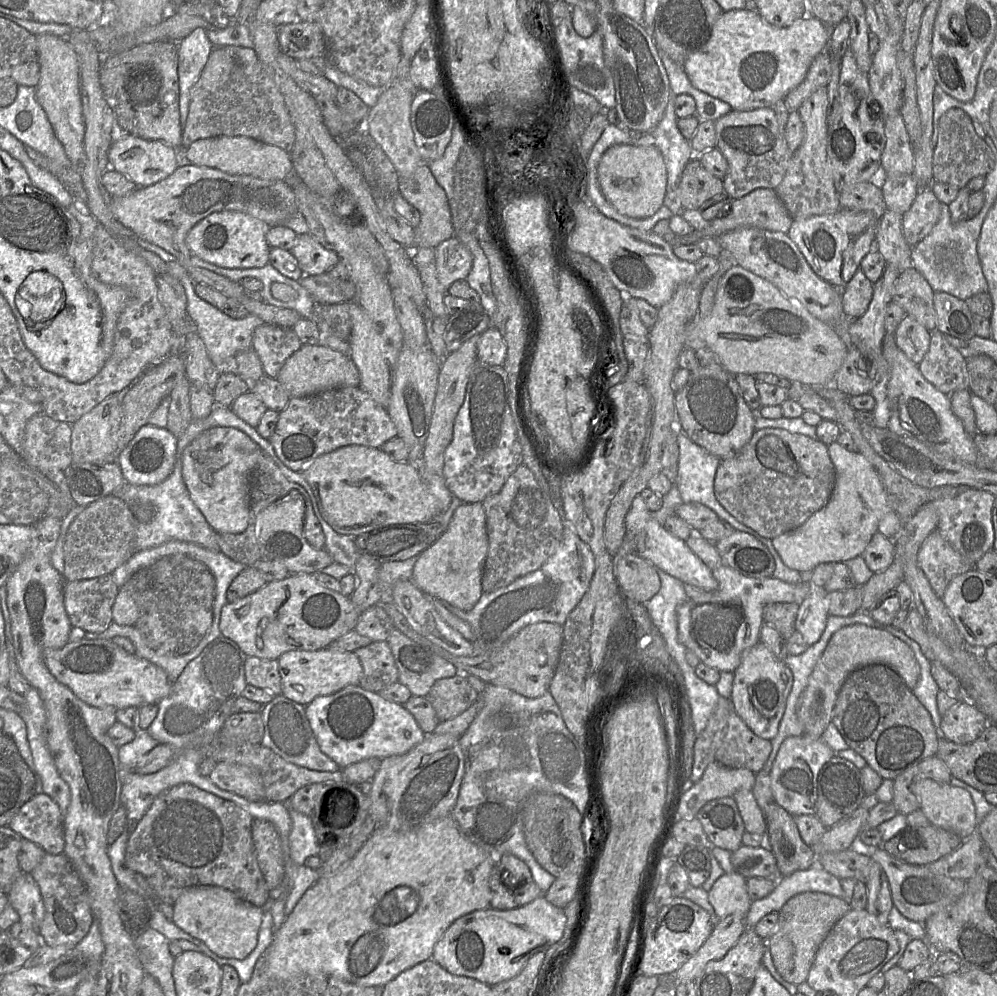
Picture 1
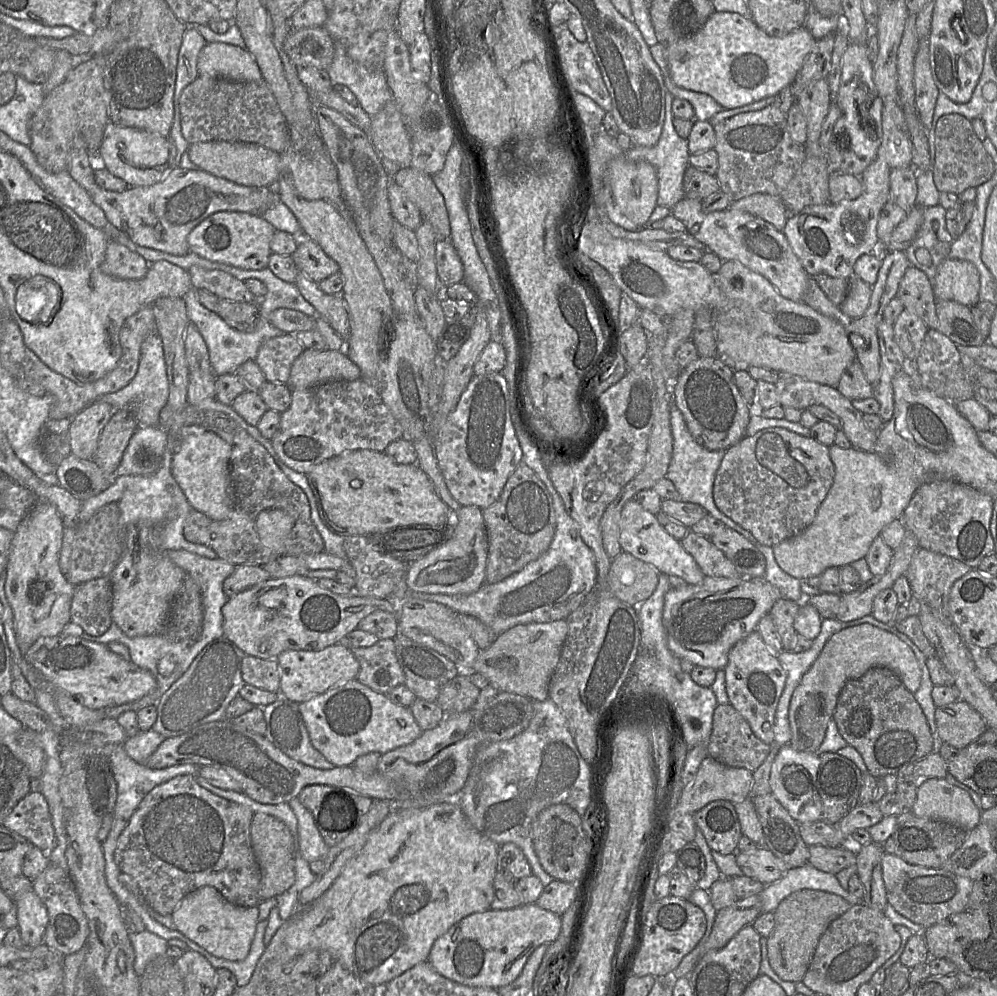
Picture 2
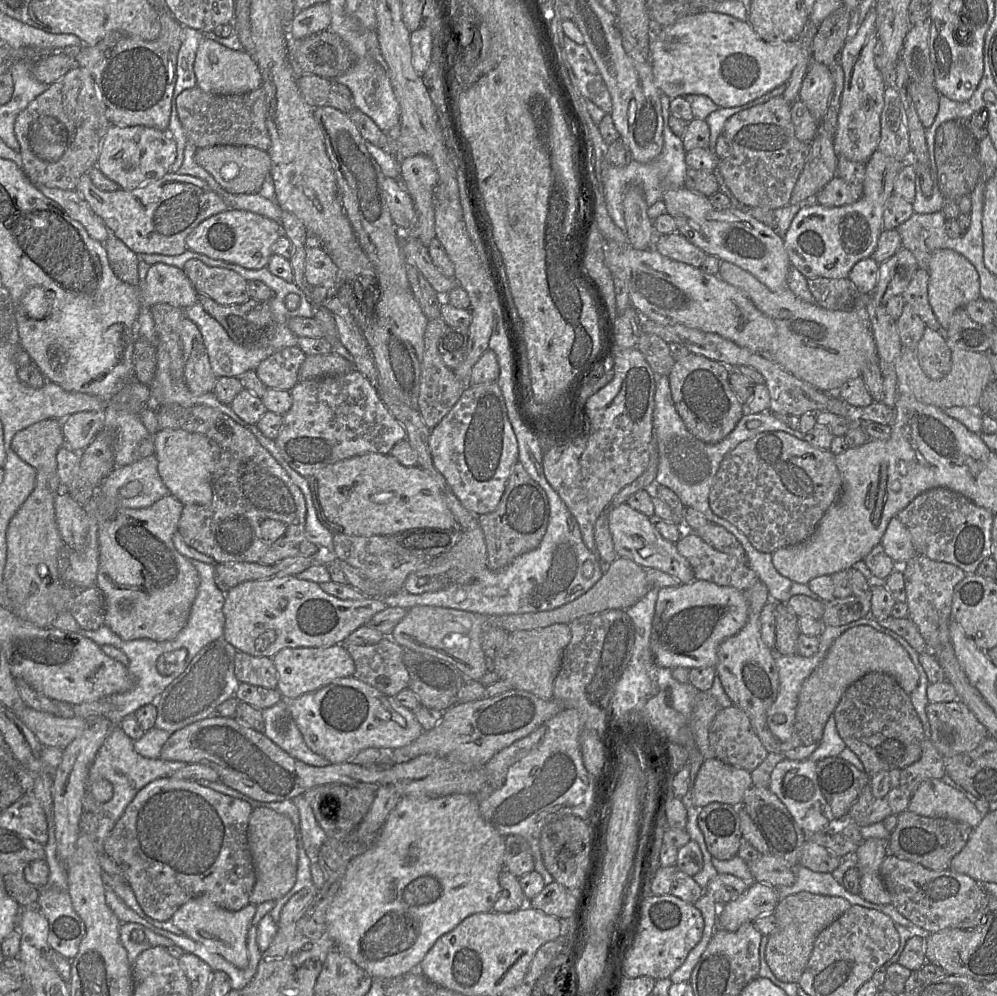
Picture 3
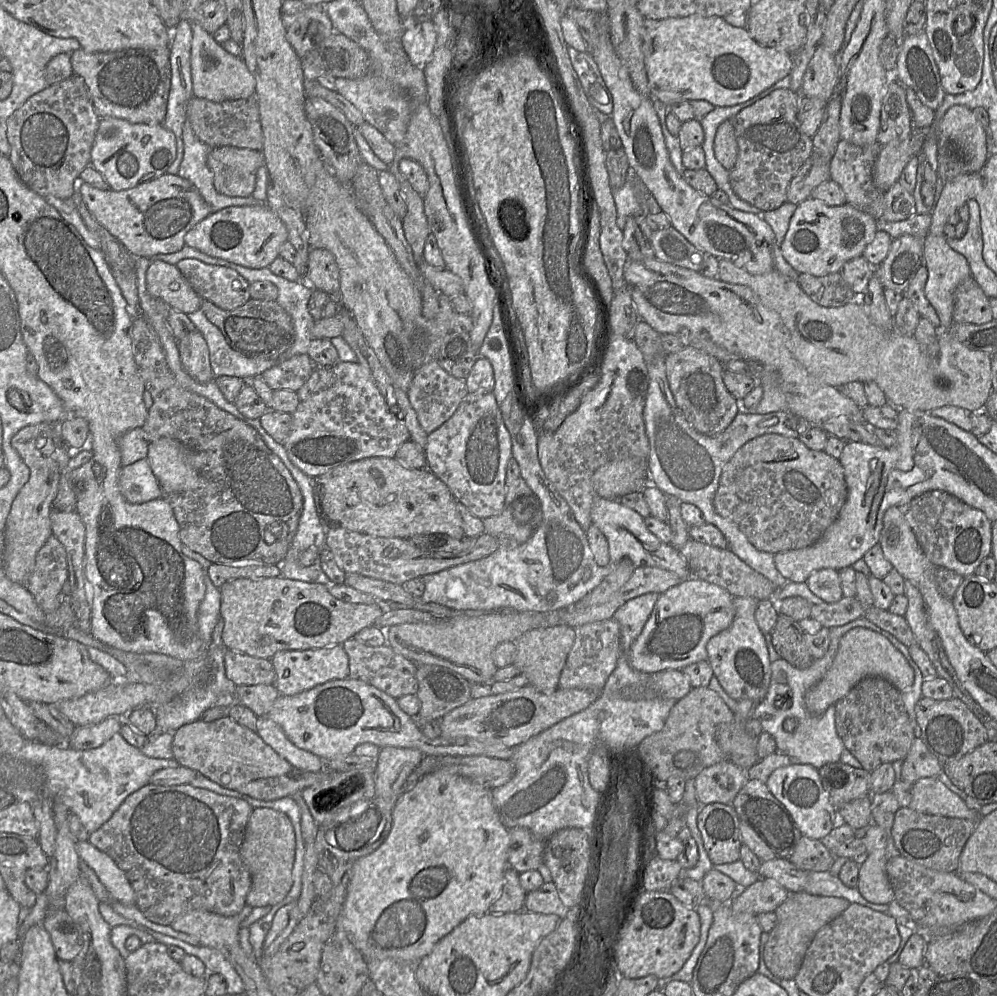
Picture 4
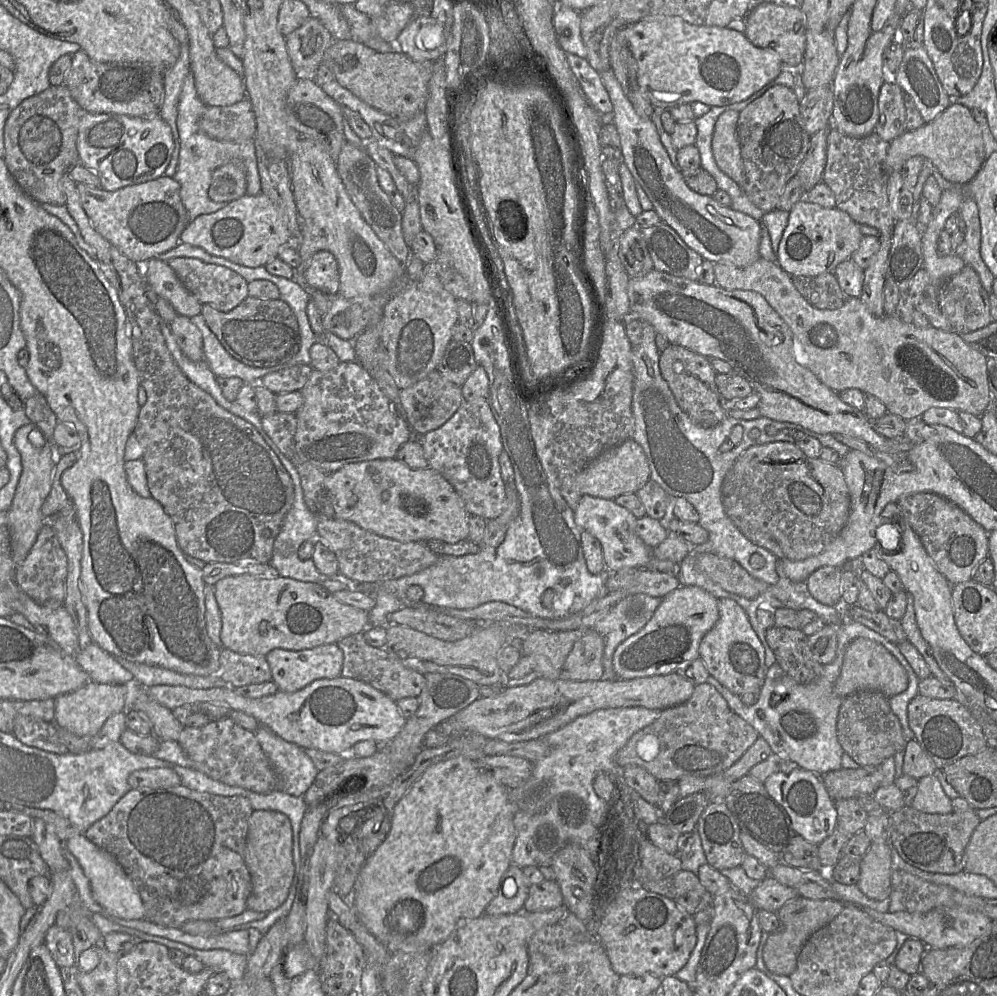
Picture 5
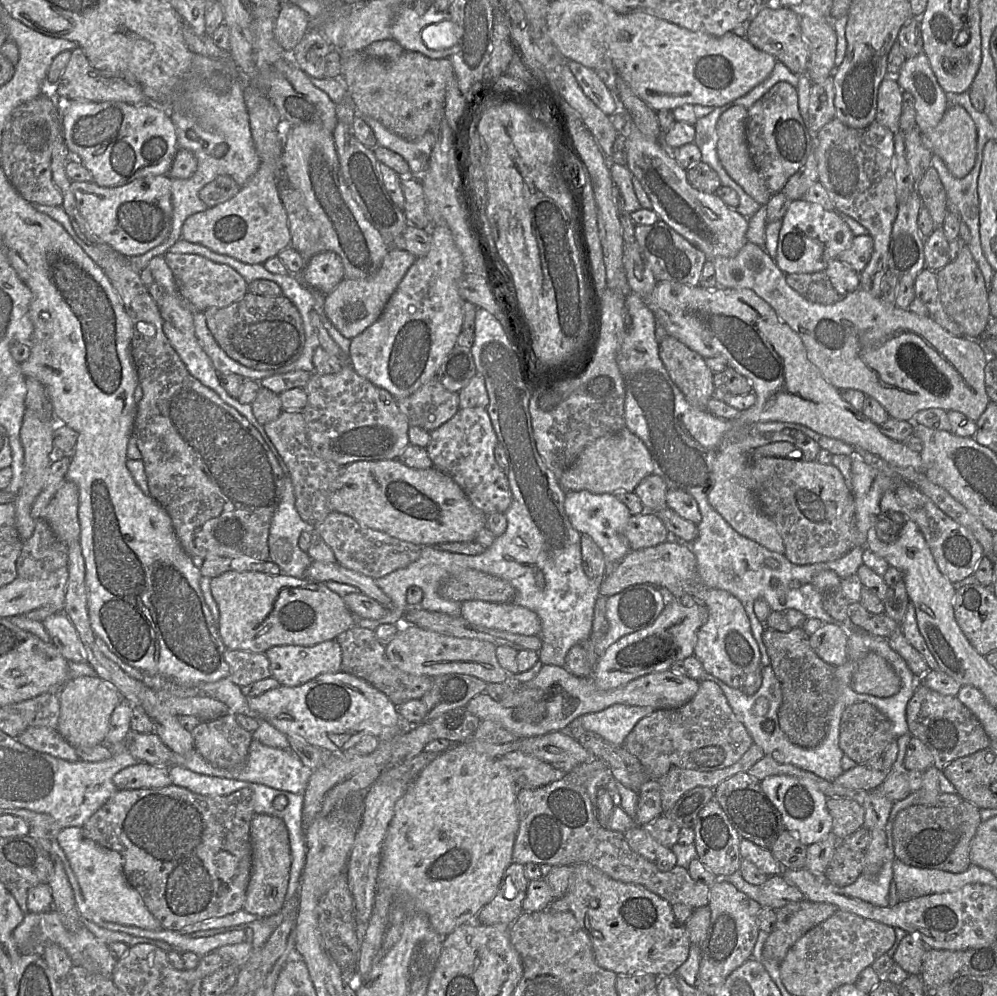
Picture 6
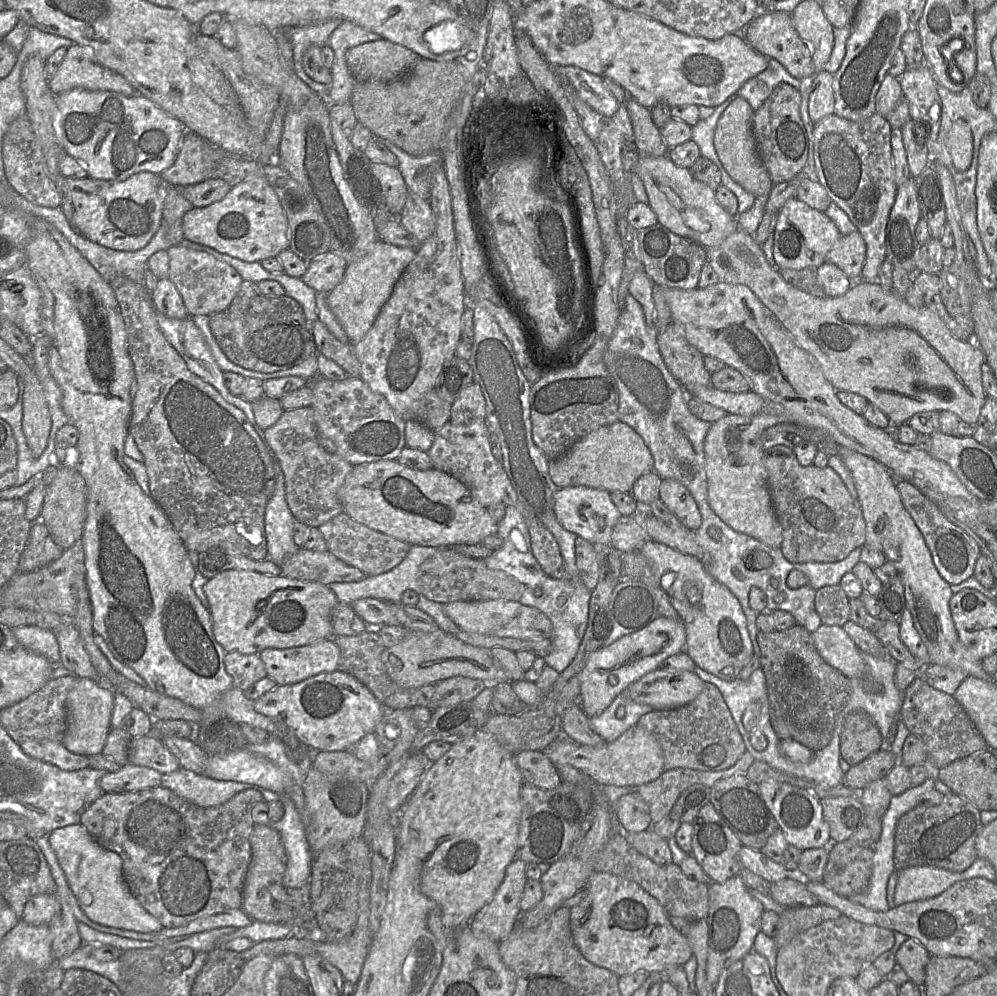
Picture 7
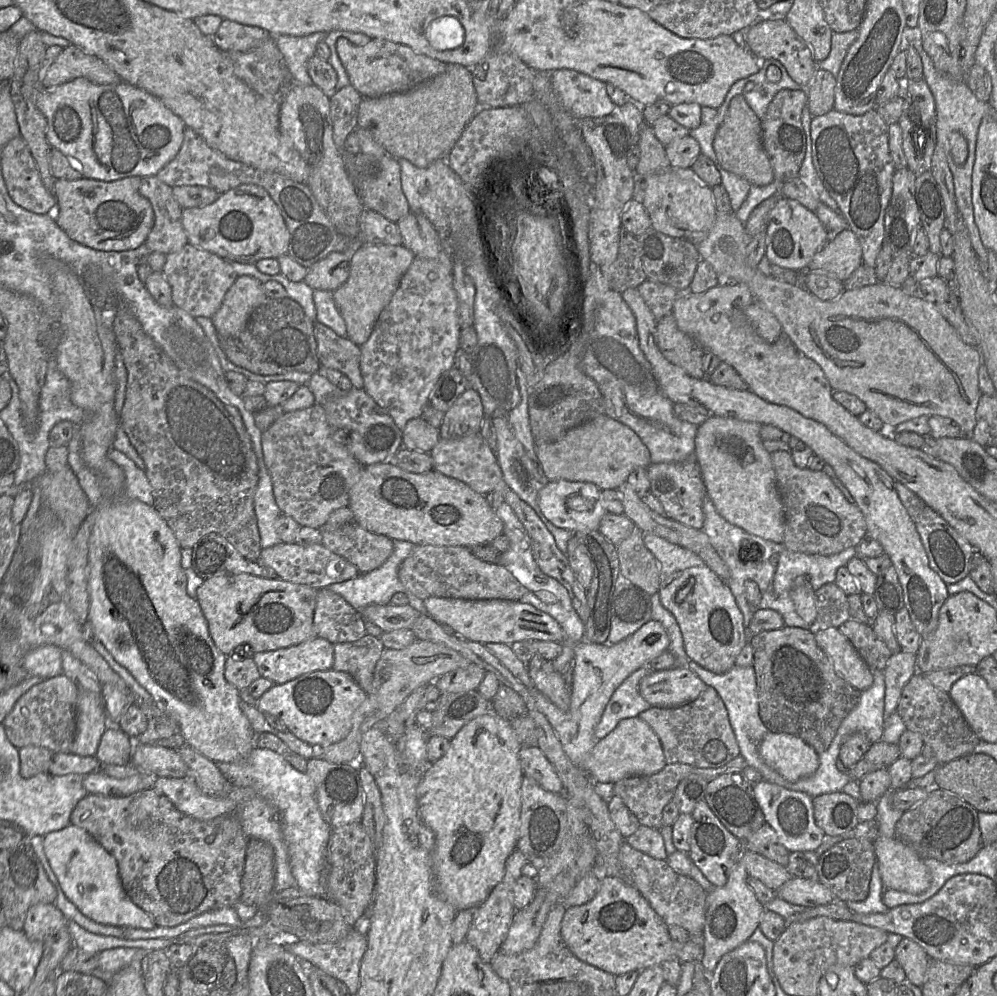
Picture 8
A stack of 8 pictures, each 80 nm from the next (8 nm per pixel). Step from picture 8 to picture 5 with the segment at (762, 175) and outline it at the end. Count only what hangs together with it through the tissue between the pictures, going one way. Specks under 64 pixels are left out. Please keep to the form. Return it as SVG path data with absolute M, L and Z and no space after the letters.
M727 110L719 116L712 139L712 152L720 169L741 186L745 170L738 133L739 114L738 111Z

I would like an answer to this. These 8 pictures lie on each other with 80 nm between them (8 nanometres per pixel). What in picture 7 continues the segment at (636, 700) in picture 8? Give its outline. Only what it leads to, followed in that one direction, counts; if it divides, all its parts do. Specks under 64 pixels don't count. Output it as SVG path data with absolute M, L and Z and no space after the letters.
M626 689L620 693L612 703L598 716L589 718L590 727L600 735L607 743L613 742L625 731L638 723L639 718L653 710L650 705L640 704L633 701L627 694Z

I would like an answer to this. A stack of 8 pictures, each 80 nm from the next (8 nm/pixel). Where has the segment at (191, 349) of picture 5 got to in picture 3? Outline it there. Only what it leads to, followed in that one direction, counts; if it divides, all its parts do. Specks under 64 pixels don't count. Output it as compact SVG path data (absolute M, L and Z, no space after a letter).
M207 350L185 356L184 380L194 394L213 392L217 377L213 373Z

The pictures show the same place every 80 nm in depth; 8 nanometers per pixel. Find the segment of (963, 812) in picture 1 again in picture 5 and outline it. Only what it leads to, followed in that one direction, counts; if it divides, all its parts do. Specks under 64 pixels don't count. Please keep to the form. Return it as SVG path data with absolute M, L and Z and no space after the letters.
M936 774L918 780L918 791L911 805L927 813L948 814L954 811L952 799L945 793Z

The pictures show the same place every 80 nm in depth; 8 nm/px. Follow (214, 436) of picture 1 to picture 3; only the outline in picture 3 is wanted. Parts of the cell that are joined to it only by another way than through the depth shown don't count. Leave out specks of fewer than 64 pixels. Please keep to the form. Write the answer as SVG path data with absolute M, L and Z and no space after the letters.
M180 429L160 430L153 436L159 475L170 495L186 504L208 505L213 497L211 480L219 458L218 445L207 436Z

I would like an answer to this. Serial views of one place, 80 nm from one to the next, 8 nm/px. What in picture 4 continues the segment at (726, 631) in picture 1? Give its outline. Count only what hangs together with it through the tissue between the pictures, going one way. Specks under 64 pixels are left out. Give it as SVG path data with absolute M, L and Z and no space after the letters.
M698 578L682 580L659 595L652 613L629 650L630 665L644 673L679 669L707 660L708 640L729 627L734 617L733 596L720 586Z

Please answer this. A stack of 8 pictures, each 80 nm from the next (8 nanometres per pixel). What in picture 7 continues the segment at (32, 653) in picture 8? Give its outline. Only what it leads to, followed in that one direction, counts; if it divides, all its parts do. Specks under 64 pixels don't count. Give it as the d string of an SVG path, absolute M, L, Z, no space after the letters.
M36 625L11 628L17 640L35 653L43 655L53 665L60 664L59 644L52 630Z

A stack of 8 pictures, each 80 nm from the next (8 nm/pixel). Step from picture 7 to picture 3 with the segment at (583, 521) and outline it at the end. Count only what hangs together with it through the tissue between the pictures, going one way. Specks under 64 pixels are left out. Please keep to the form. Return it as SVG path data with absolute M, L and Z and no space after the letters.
M623 503L609 510L608 520L618 557L628 558L645 569L661 570L677 577L683 584L695 579L689 562L679 554L675 543L665 540L651 524L649 517Z

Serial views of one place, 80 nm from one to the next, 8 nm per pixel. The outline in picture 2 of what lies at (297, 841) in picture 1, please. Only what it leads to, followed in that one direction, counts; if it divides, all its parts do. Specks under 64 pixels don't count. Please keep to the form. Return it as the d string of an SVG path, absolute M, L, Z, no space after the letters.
M298 797L288 803L298 820L298 842L302 857L309 863L317 859L324 860L329 848L317 829L312 814Z

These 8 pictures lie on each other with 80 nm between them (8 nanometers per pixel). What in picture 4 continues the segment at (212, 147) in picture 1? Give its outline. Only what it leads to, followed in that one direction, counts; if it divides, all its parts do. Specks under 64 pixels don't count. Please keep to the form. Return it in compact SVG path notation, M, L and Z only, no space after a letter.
M231 146L215 147L207 157L213 173L213 186L223 195L251 196L256 184L257 171L264 165L261 151Z

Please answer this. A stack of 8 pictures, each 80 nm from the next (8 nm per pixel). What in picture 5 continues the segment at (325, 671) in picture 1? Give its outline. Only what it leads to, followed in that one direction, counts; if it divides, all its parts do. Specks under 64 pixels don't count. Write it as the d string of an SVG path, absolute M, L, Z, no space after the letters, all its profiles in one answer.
M324 644L299 651L276 648L266 656L272 672L272 681L283 692L297 692L319 679L335 679L341 676L344 655L338 644Z

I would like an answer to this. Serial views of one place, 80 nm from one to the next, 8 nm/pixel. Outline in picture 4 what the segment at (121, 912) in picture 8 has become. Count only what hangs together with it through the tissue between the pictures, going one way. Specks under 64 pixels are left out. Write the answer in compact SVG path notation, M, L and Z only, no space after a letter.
M77 841L76 851L80 860L95 872L114 900L125 905L136 905L135 892L125 872L109 855L89 841Z

